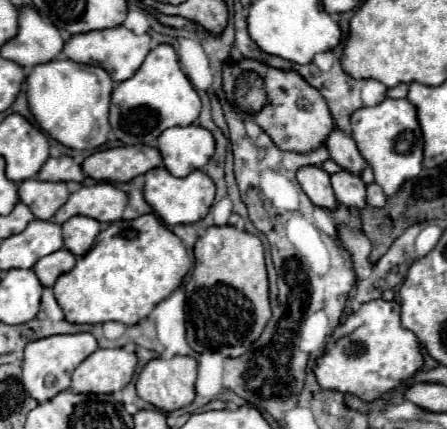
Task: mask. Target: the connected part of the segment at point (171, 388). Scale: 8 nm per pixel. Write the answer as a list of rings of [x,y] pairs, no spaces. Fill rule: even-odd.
[[[173,356],[169,360],[153,358],[145,364],[137,378],[137,394],[145,402],[153,404],[163,412],[185,408],[195,400],[195,378],[197,378],[197,360],[191,356]]]

